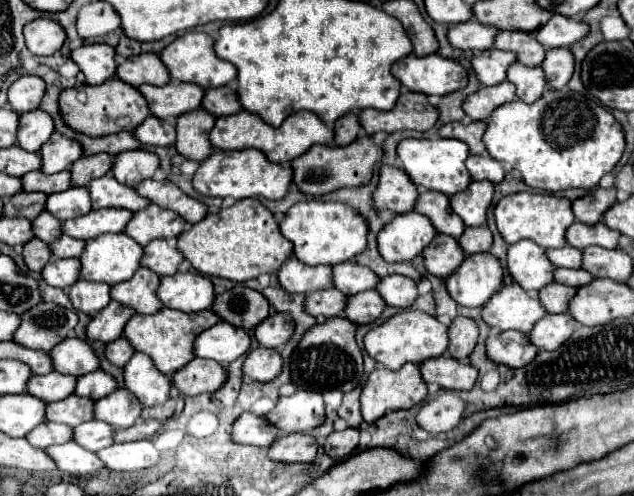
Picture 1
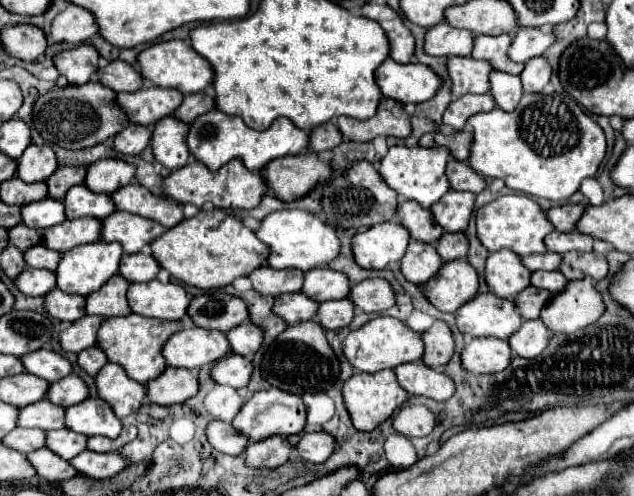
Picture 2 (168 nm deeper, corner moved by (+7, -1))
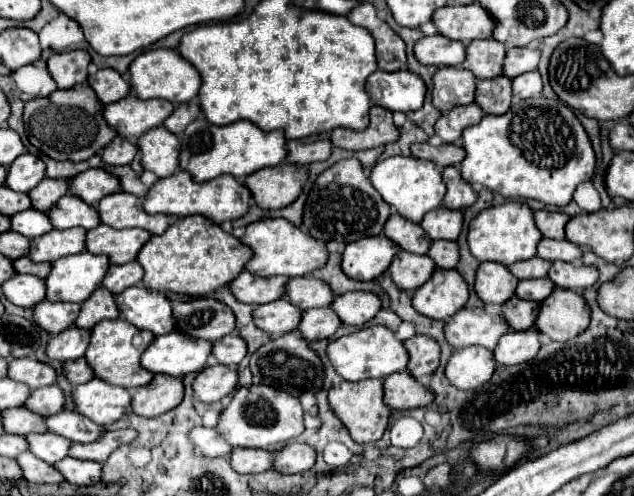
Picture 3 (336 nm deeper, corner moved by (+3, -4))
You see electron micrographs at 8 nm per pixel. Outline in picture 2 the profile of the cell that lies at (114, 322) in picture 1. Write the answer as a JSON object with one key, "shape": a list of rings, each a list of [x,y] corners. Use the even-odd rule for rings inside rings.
{"shape":[[[84,315],[70,327],[60,331],[60,347],[68,353],[80,353],[82,349],[96,345],[96,331],[102,323],[98,315]]]}

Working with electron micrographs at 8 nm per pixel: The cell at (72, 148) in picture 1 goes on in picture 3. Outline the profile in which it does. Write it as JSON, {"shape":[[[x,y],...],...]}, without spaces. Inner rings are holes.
{"shape":[[[22,154],[8,168],[6,186],[14,188],[14,192],[30,192],[38,182],[46,176],[46,164],[36,154]]]}

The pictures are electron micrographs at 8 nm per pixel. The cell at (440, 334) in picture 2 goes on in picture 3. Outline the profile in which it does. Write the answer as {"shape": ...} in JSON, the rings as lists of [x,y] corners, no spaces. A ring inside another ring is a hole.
{"shape":[[[414,336],[410,340],[404,340],[406,350],[410,352],[410,364],[408,370],[416,378],[424,374],[432,374],[440,366],[440,346],[430,336]]]}

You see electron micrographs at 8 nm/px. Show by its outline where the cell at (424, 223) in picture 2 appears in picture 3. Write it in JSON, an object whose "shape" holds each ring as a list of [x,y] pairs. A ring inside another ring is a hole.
{"shape":[[[394,212],[390,216],[390,220],[386,222],[384,234],[392,242],[396,242],[402,250],[408,250],[408,252],[414,252],[414,254],[426,254],[430,244],[432,244],[430,236],[426,236],[426,232],[422,230],[420,224],[410,222],[408,218],[404,218],[398,212]]]}

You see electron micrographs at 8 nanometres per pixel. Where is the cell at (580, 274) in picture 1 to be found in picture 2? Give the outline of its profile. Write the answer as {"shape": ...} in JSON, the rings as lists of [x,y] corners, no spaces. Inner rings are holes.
{"shape":[[[536,271],[530,277],[530,285],[546,289],[550,293],[560,293],[566,287],[566,277],[560,271]]]}

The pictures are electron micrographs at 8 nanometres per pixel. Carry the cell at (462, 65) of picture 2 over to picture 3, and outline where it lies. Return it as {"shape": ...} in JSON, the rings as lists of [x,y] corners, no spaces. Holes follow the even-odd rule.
{"shape":[[[440,66],[434,74],[432,104],[446,112],[460,104],[474,102],[476,78],[470,70],[458,66]]]}

